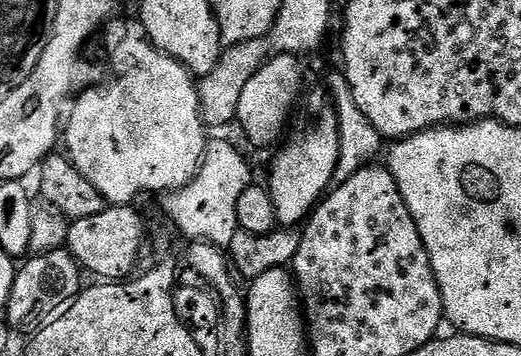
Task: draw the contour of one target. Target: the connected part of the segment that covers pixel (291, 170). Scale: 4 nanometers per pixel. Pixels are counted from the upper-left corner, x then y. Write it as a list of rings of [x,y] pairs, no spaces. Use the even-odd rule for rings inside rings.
[[[333,107],[324,109],[303,132],[298,132],[270,160],[268,189],[275,218],[282,226],[298,226],[325,197],[340,158],[340,130]]]

